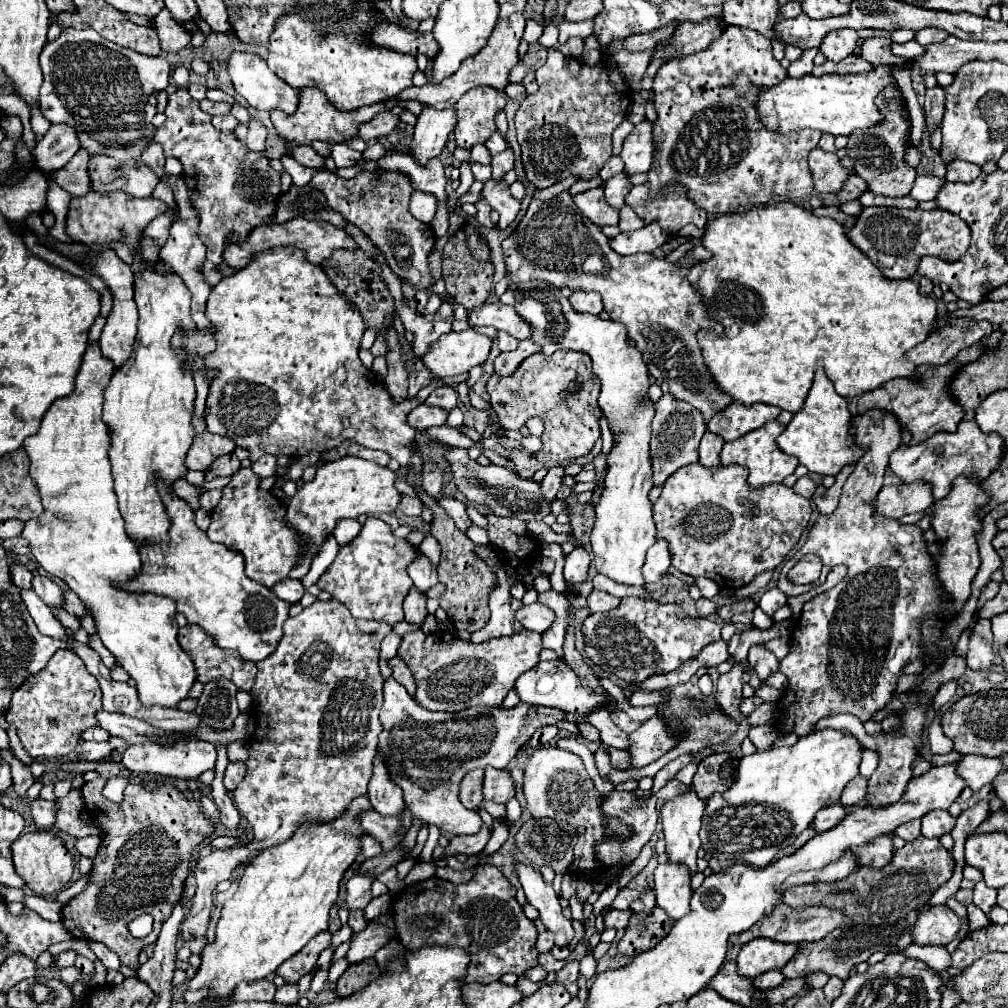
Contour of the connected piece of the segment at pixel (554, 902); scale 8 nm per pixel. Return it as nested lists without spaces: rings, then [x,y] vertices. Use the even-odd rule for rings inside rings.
[[[515,862],[515,870],[517,870],[519,882],[525,890],[527,902],[539,910],[539,916],[541,916],[543,924],[547,926],[547,930],[551,930],[555,934],[555,944],[569,946],[575,932],[573,932],[571,920],[567,920],[561,912],[561,904],[559,904],[559,898],[557,898],[553,886],[547,884],[543,880],[543,876],[539,874],[539,870],[535,870],[531,866]]]

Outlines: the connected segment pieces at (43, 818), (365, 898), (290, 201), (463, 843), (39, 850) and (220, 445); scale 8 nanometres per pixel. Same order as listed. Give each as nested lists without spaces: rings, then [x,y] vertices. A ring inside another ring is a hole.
[[[37,798],[31,802],[31,816],[33,816],[33,822],[39,830],[51,830],[51,826],[55,824],[55,814],[57,814],[57,800],[49,802],[49,800],[43,800],[43,798]]]
[[[355,874],[349,882],[347,882],[347,908],[349,910],[357,910],[357,908],[365,908],[371,902],[371,884],[373,884],[375,876],[367,876],[367,874]]]
[[[309,184],[303,188],[291,186],[291,190],[287,194],[281,194],[281,198],[277,202],[275,222],[287,222],[297,216],[303,216],[307,220],[327,220],[333,226],[345,228],[345,218],[341,214],[333,212],[329,208],[325,196],[321,196],[321,192],[317,192]]]
[[[481,828],[481,832],[477,836],[453,836],[449,846],[445,848],[445,854],[447,856],[457,856],[457,854],[467,854],[467,856],[473,856],[473,854],[479,854],[487,840],[491,838],[491,832],[489,828]]]
[[[51,832],[21,834],[11,844],[11,852],[13,852],[13,862],[15,862],[17,874],[27,882],[31,892],[35,892],[39,896],[51,896],[59,890],[63,890],[73,876],[73,868],[75,868],[73,854],[65,848],[63,840]]]
[[[205,430],[203,434],[197,434],[197,438],[189,450],[187,468],[204,472],[211,466],[213,460],[232,453],[235,448],[236,444],[233,444],[233,440],[219,436],[219,434],[211,434],[209,430]]]

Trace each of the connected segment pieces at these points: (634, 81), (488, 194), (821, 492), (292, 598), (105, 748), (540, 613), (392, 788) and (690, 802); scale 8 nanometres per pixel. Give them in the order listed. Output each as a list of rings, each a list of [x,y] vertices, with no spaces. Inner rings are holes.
[[[653,46],[653,48],[649,48],[649,50],[643,50],[643,52],[619,50],[619,52],[613,54],[613,58],[615,58],[617,64],[619,64],[619,70],[621,70],[625,82],[627,82],[631,88],[635,88],[635,86],[641,82],[647,66],[649,66],[649,62],[651,62],[651,58],[653,58],[653,54],[655,54],[655,48],[657,48],[657,46]]]
[[[487,180],[485,182],[485,188],[483,188],[483,198],[487,200],[487,204],[499,212],[499,222],[497,226],[501,230],[505,230],[517,216],[517,212],[521,210],[521,202],[515,200],[511,194],[509,194],[509,186],[505,182],[497,184],[495,180]]]
[[[853,466],[845,468],[845,470],[837,476],[837,480],[835,480],[835,484],[833,484],[831,488],[825,488],[825,486],[819,486],[819,488],[817,488],[817,492],[815,492],[815,496],[813,496],[813,502],[815,502],[817,510],[819,510],[823,516],[831,516],[831,514],[835,512],[837,502],[839,502],[839,494],[841,494],[841,488],[843,488],[847,476],[851,474],[851,468],[853,468]]]
[[[285,578],[285,580],[281,580],[279,584],[275,584],[273,592],[275,592],[277,598],[281,598],[281,600],[285,600],[285,602],[289,602],[289,604],[297,604],[297,602],[303,598],[305,588],[303,588],[301,580]]]
[[[81,742],[79,756],[81,760],[107,760],[113,748],[107,742]]]
[[[535,602],[535,604],[523,606],[521,610],[517,610],[517,620],[527,630],[547,632],[555,620],[555,612],[547,606],[543,606],[541,602]]]
[[[381,756],[373,760],[373,778],[369,780],[367,796],[381,816],[401,816],[405,810],[403,790],[389,778],[389,770]]]
[[[695,790],[679,794],[661,806],[663,832],[667,842],[669,862],[683,862],[691,874],[697,872],[697,852],[701,846],[699,828],[705,802],[697,798]]]

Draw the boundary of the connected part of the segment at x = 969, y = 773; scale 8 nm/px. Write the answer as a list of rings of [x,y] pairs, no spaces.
[[[963,756],[963,760],[957,764],[957,770],[961,772],[963,780],[967,780],[971,790],[981,790],[983,786],[991,784],[997,774],[1007,770],[1007,766],[1003,766],[999,758]]]

